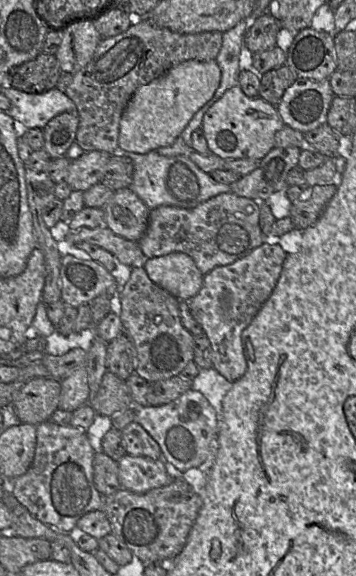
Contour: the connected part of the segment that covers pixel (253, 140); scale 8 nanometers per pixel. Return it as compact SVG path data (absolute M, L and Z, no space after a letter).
M240 85L229 88L204 114L201 130L209 150L223 159L261 160L275 147L275 134L285 125L277 108L263 98L248 97Z

